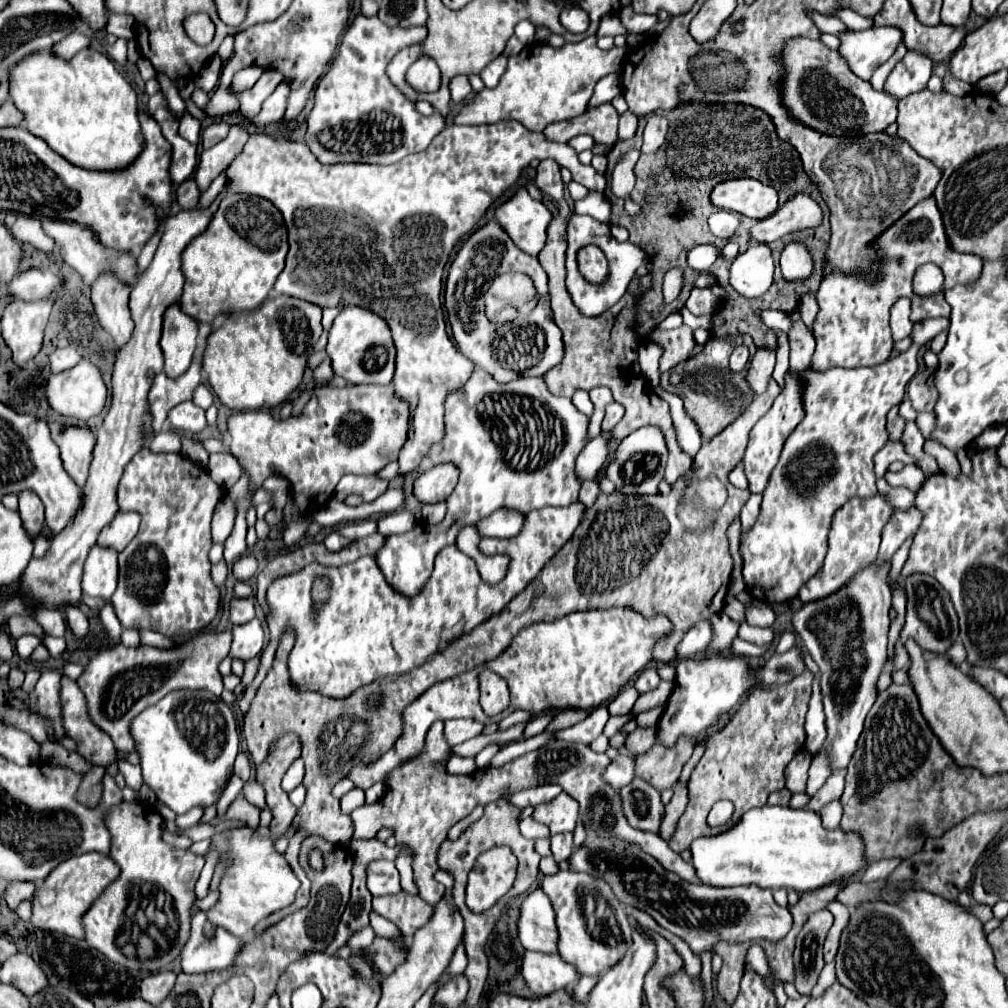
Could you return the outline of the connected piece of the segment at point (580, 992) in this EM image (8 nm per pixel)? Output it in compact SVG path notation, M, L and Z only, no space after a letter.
M584 976L580 978L573 991L574 999L576 999L576 1001L579 1003L585 1002L589 997L589 993L597 982L598 979L586 979Z

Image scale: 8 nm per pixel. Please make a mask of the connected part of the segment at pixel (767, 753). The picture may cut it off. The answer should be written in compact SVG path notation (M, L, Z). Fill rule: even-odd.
M803 671L785 685L777 687L757 687L737 709L731 721L705 743L705 753L695 765L689 779L689 805L681 815L675 835L669 841L673 851L683 851L697 837L713 837L729 831L741 815L753 807L767 803L769 793L783 789L783 769L805 745L803 723L807 713L807 703L811 697L813 675ZM719 799L731 799L735 805L733 817L725 827L709 827L707 813Z

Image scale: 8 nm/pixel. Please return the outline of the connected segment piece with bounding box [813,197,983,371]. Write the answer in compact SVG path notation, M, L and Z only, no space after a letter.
M933 197L923 199L921 203L911 207L911 211L901 215L901 219L893 223L893 227L885 229L873 241L873 249L877 251L877 259L881 265L881 275L873 277L873 283L867 283L859 275L845 273L829 273L821 279L821 287L817 291L819 315L813 325L813 335L817 339L813 367L817 371L825 371L835 365L873 367L887 361L893 351L889 309L899 297L911 299L911 321L949 317L949 305L945 303L943 293L933 297L919 297L913 293L911 281L919 265L929 261L939 265L945 275L945 289L951 289L959 283L977 281L983 267L983 259L979 255L959 253L949 247L949 239L945 239L941 211Z

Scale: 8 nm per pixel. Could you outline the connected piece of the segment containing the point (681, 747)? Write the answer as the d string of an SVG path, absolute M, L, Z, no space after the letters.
M681 739L673 749L665 749L655 743L655 747L651 747L645 755L635 757L637 777L653 785L657 791L671 789L673 783L677 783L683 765L689 761L693 747L693 739Z

